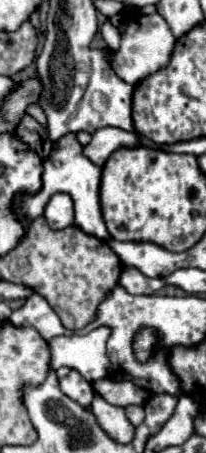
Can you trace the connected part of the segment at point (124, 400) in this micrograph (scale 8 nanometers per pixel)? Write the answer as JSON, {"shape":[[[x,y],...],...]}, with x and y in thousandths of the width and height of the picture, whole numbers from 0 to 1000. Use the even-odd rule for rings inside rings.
{"shape":[[[500,834],[500,839],[461,839],[447,854],[529,892],[597,896],[597,901],[626,894],[699,892],[723,876],[714,863],[655,852],[641,843],[558,843],[558,839]]]}

